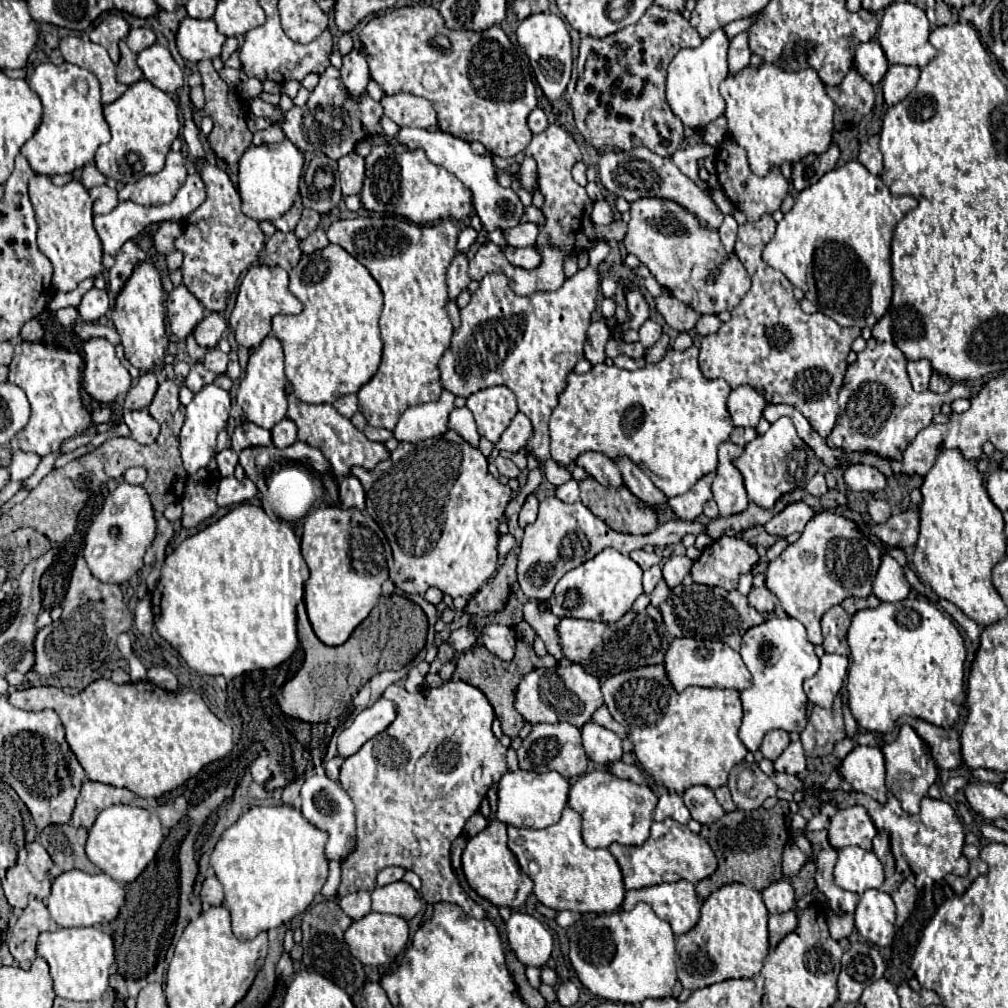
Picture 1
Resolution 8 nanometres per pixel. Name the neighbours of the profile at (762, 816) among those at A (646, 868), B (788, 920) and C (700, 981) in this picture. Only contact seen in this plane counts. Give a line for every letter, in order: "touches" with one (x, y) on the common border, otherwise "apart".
A: touches (714, 855)
B: apart
C: touches (733, 883)

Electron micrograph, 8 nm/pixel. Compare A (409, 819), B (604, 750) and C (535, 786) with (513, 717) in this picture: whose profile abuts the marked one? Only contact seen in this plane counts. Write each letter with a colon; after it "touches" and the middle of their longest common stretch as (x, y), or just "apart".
A: touches (480, 691)
B: apart
C: apart

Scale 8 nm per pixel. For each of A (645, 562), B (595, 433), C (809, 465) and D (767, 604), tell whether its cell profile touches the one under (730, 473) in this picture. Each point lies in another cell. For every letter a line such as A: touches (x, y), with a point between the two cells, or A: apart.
A: apart
B: touches (717, 454)
C: touches (741, 474)
D: apart

